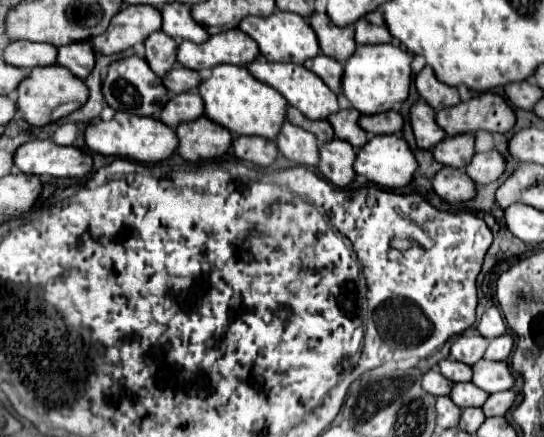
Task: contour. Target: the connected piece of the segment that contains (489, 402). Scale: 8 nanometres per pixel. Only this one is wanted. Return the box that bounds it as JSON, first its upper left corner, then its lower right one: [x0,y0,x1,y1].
[482,391,514,417]

